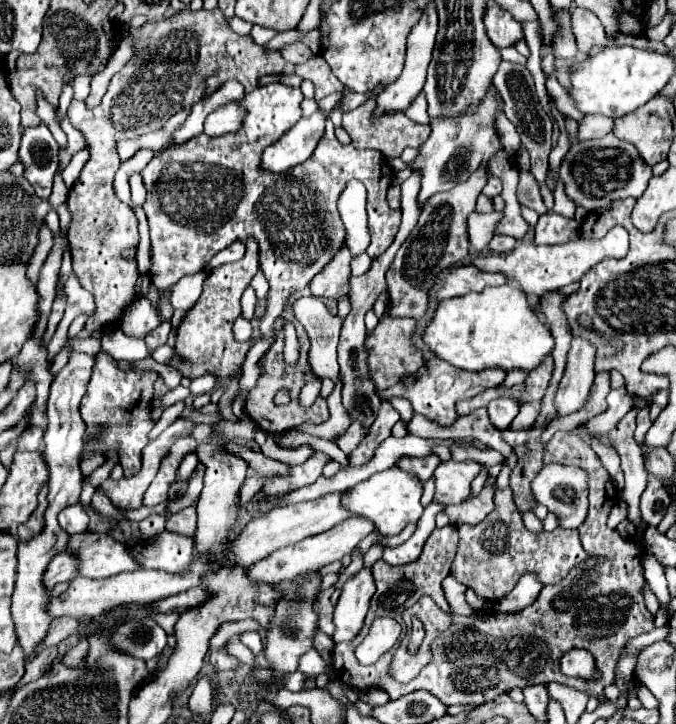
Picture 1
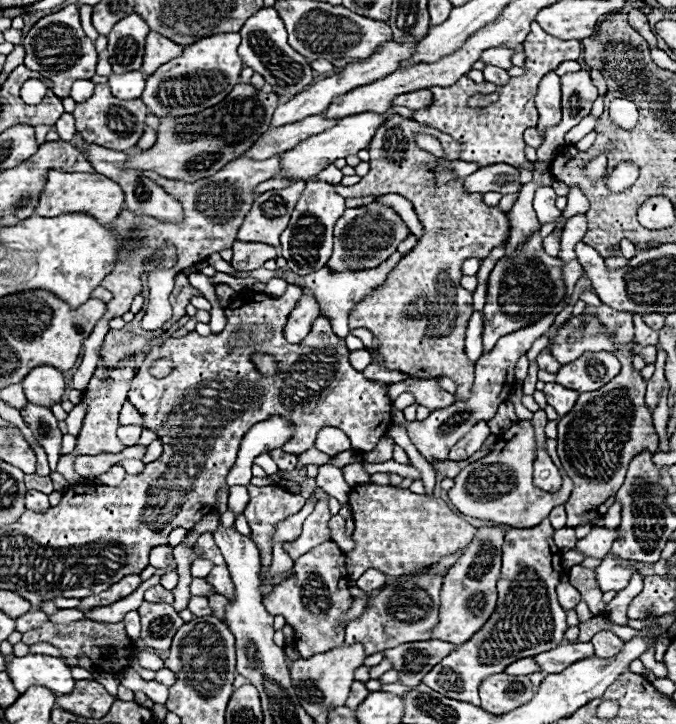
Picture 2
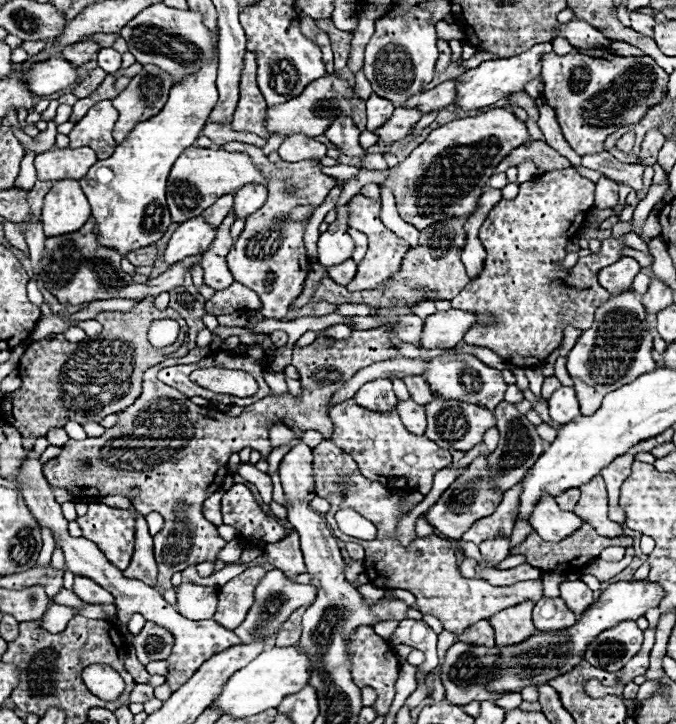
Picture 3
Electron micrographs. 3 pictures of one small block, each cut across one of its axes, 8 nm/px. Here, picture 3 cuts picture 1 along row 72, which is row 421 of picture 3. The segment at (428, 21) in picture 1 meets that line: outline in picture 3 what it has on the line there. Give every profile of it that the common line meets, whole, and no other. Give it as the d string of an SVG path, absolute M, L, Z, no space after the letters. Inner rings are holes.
M406 400L406 402L400 402L396 406L396 412L402 420L402 424L406 426L406 430L410 430L412 434L418 434L422 436L424 430L426 430L426 414L424 414L424 406L412 402L412 400Z

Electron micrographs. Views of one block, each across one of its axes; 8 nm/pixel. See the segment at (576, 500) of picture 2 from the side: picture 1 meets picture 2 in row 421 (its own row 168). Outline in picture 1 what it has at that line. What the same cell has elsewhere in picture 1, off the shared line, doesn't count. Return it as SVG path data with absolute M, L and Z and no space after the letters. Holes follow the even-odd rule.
M608 134L600 140L572 144L572 150L568 150L560 164L560 178L566 186L568 198L572 198L576 204L582 204L586 210L596 210L628 196L640 198L648 186L650 176L652 168L642 160L638 150L614 134Z

